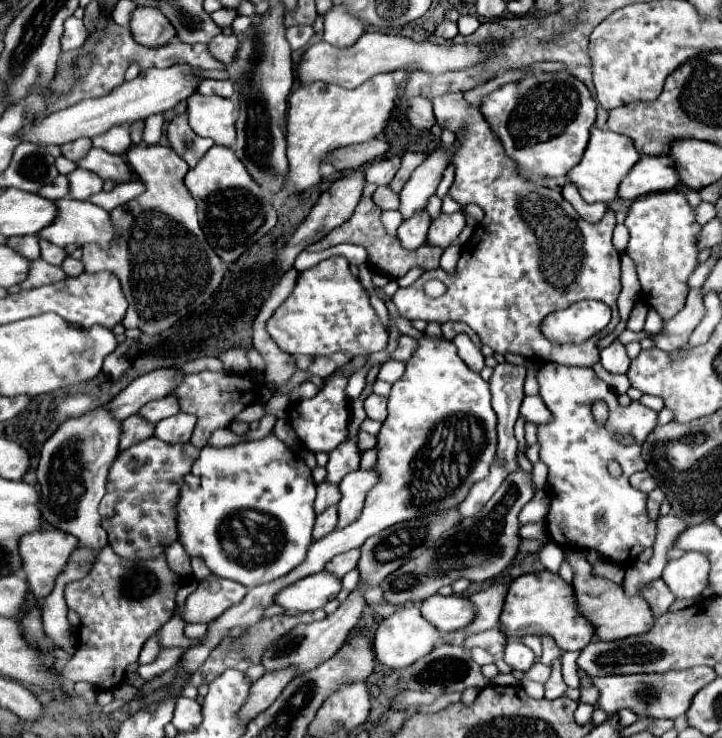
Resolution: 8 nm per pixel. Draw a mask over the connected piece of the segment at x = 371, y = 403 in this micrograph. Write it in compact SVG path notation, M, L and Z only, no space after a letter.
M372 393L372 395L366 397L366 401L364 401L366 415L368 415L370 419L384 421L384 419L386 419L386 403L388 403L388 397L382 397L382 395Z

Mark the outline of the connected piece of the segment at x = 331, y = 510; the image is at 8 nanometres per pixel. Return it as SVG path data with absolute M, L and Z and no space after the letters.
M328 507L322 515L316 517L316 525L314 525L314 531L312 531L312 537L314 539L322 539L324 535L332 533L334 527L336 527L336 521L338 521L338 511L336 507Z

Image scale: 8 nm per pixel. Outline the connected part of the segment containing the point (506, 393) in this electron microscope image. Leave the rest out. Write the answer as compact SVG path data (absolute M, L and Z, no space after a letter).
M498 363L494 367L494 375L490 377L492 409L498 417L498 459L506 461L510 473L514 471L514 457L518 447L514 437L514 423L524 399L524 377L526 369L512 363Z

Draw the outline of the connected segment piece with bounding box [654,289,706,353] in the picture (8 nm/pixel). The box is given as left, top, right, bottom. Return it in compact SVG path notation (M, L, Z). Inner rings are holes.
M694 289L688 293L686 307L678 315L674 315L668 323L664 323L666 335L654 337L656 347L670 353L680 345L688 343L688 335L696 329L696 325L702 321L704 315L706 315L706 305L704 305L702 289Z

